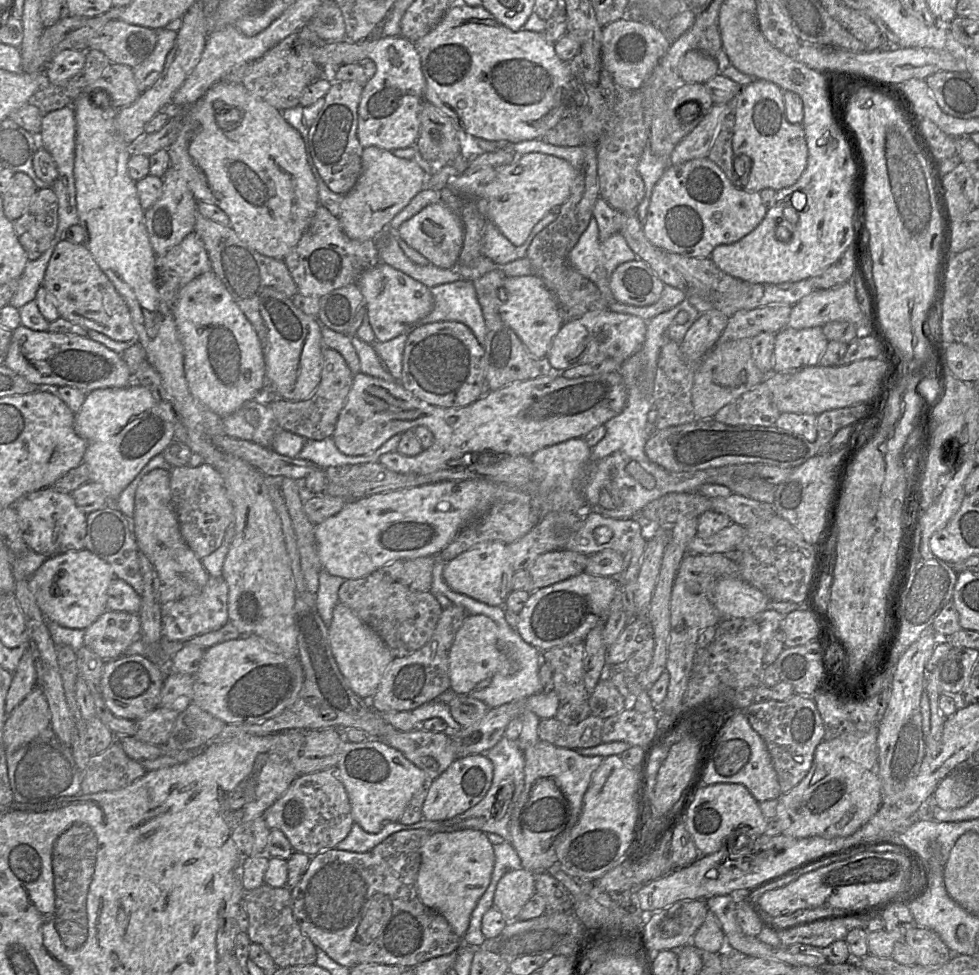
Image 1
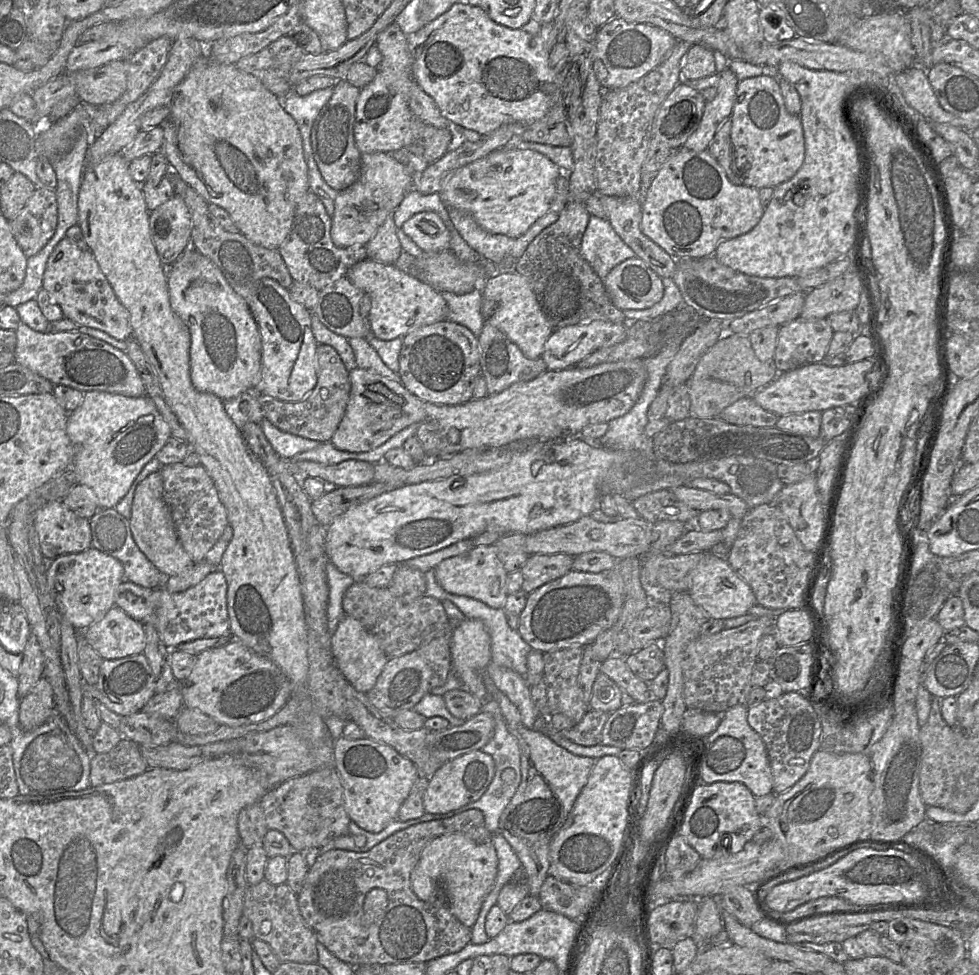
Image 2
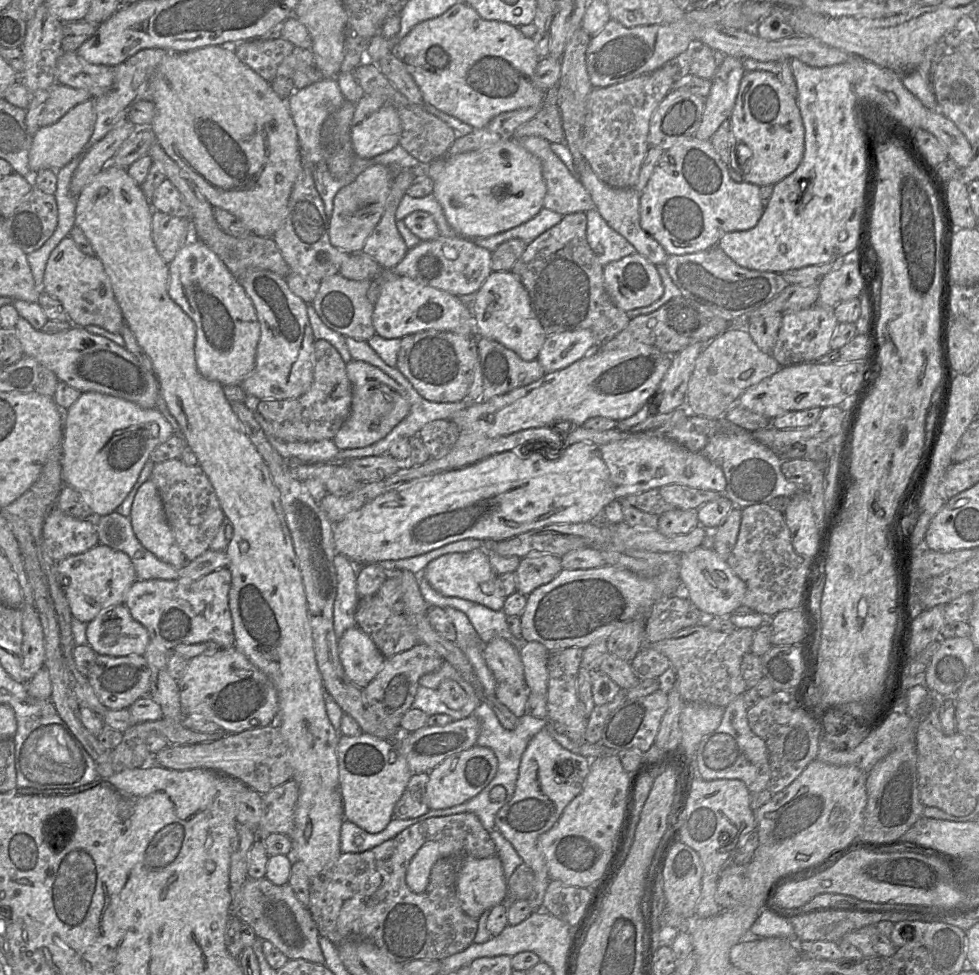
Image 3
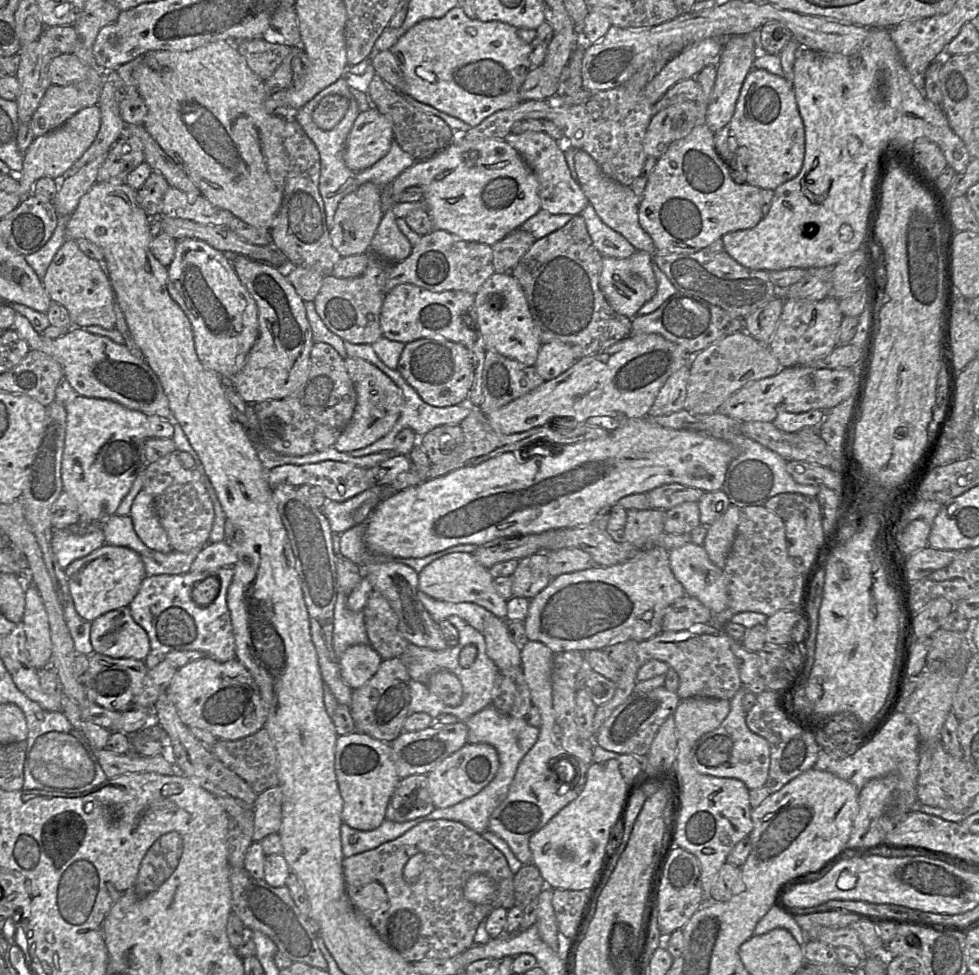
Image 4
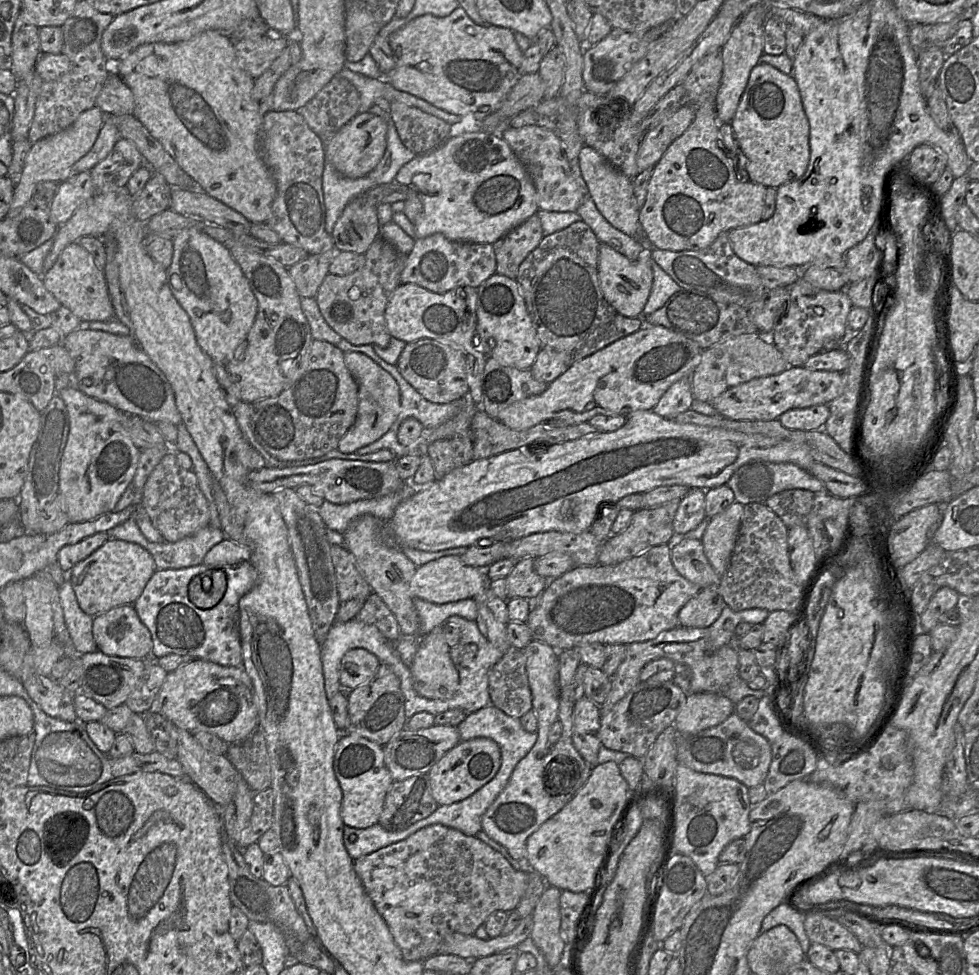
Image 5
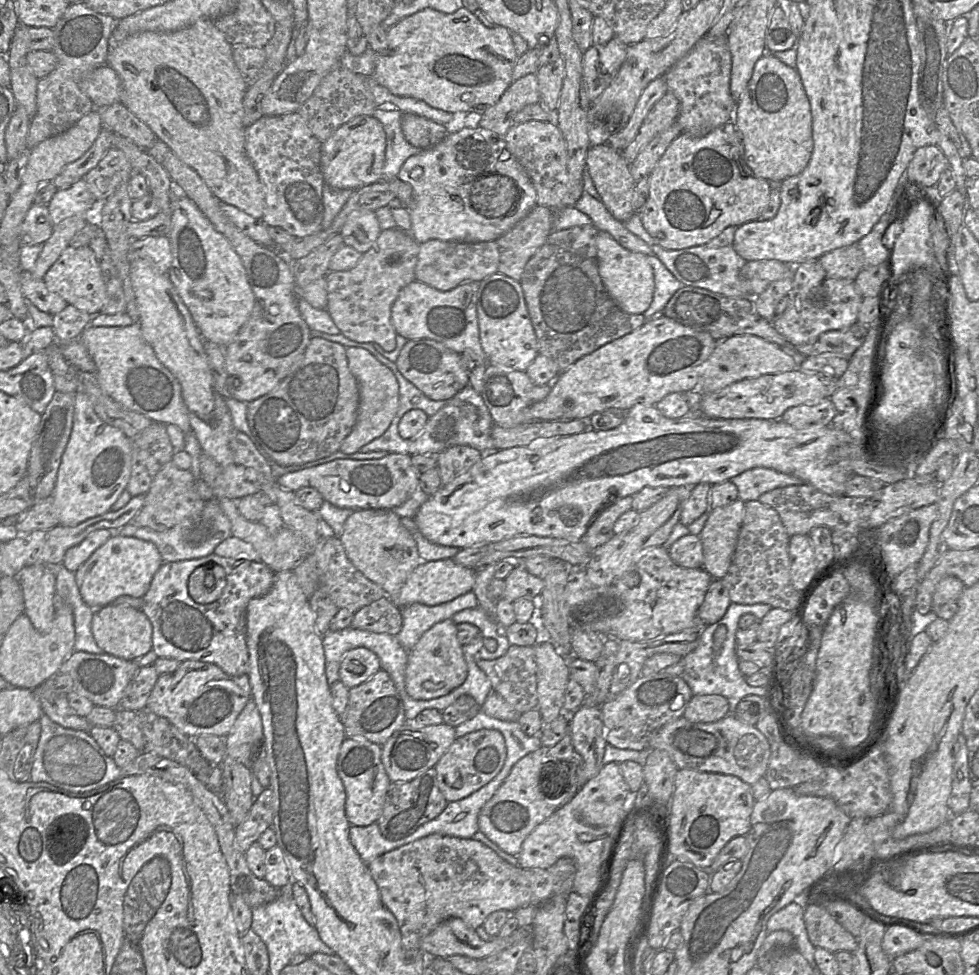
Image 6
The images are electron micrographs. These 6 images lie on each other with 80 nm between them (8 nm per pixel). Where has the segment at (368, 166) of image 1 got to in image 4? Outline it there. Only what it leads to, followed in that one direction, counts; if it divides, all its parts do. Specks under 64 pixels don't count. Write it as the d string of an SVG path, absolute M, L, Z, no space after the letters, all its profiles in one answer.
M371 182L362 184L355 191L341 199L334 215L329 237L333 248L341 257L364 254L369 251L371 240L381 221L382 189Z

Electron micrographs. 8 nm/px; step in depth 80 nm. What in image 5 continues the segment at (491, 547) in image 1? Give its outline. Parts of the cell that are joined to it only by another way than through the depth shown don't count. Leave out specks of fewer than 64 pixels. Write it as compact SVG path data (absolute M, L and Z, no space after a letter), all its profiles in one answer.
M445 556L417 567L410 582L410 592L414 598L444 604L467 598L482 600L501 623L509 622L507 600L494 595L488 588L488 579L484 570L465 564L460 556Z

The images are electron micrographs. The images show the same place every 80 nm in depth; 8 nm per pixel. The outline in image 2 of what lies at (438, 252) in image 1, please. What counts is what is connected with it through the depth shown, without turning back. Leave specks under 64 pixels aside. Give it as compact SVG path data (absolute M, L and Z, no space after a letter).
M419 212L401 227L402 231L425 253L437 253L450 246L450 235L434 212Z

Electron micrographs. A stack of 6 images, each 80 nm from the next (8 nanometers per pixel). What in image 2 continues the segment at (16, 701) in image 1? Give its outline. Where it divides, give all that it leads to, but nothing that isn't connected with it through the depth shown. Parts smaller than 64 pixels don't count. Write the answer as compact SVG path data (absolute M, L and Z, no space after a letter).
M30 634L17 675L18 696L23 698L43 677L44 657L35 636Z

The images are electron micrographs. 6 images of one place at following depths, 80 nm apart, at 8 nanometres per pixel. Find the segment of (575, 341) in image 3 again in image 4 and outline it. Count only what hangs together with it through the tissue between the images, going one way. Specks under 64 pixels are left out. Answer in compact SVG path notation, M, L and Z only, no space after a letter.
M560 341L543 343L535 362L535 369L544 381L556 378L576 362L573 348Z

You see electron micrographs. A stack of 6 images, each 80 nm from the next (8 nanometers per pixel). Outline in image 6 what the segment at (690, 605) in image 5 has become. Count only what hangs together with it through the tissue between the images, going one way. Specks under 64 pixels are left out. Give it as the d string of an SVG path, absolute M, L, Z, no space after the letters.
M712 579L697 616L704 625L711 625L724 616L731 603L722 579Z

